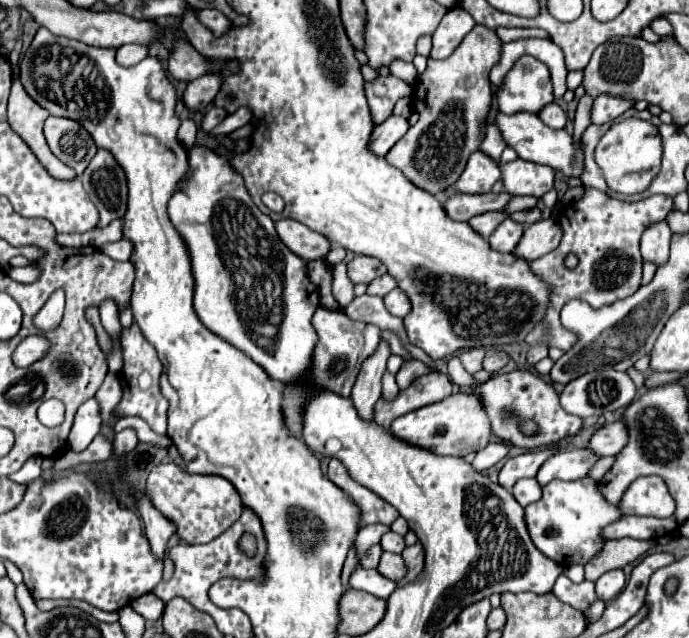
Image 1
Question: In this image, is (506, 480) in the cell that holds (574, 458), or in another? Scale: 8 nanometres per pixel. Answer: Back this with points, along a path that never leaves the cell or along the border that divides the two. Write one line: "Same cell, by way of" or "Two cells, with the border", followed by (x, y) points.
Two cells, with the border (535, 478), (538, 469), (540, 469), (540, 467), (542, 466), (542, 463), (544, 463), (546, 459), (549, 459), (553, 454), (556, 454), (557, 449)

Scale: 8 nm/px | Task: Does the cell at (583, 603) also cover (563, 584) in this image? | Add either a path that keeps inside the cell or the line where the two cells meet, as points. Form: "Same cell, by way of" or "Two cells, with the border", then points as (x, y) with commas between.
Same cell, by way of (567, 595)

